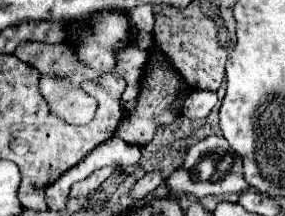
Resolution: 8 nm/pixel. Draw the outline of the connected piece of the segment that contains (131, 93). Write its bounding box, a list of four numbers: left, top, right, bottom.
[114,47,150,103]

